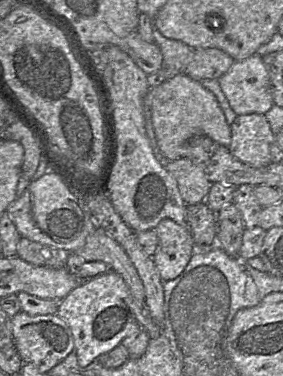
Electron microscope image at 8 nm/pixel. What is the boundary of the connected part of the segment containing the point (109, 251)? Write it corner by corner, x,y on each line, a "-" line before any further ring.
96,227
85,245
74,252
87,262
104,262
125,281
137,306
145,304
145,289
125,250
103,229

